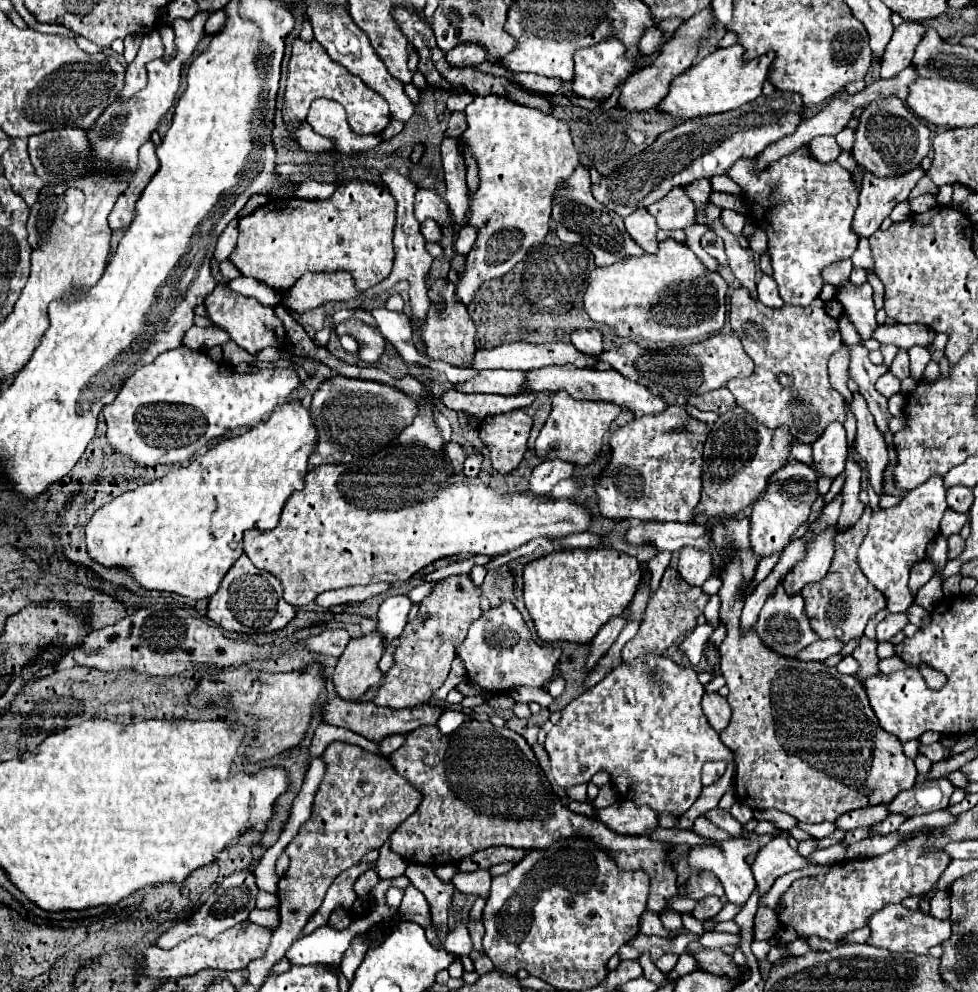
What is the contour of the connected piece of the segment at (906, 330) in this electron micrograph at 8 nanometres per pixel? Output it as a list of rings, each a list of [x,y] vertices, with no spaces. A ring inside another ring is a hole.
[[[896,323],[894,326],[878,326],[878,330],[874,330],[872,338],[878,340],[880,344],[894,344],[902,350],[908,350],[912,346],[930,346],[930,342],[934,342],[936,332],[928,326],[917,323],[902,324]]]

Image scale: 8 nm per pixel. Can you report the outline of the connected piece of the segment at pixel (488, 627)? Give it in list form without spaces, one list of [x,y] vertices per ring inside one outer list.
[[[502,602],[500,606],[482,612],[480,618],[472,622],[462,646],[456,646],[456,654],[464,660],[468,678],[482,686],[482,690],[508,692],[522,684],[540,688],[544,680],[554,674],[562,650],[536,644],[516,606],[512,602]]]

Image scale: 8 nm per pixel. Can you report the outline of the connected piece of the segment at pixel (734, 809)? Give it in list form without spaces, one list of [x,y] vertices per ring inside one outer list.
[[[736,802],[730,808],[729,812],[742,825],[746,824],[753,818],[753,810],[749,806],[746,806],[746,804],[742,804],[742,802]]]

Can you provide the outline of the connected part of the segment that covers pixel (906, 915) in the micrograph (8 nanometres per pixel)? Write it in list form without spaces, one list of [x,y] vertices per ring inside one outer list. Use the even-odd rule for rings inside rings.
[[[890,904],[880,912],[872,914],[868,920],[870,938],[866,940],[870,946],[878,946],[890,952],[914,952],[928,954],[928,950],[936,944],[942,944],[950,938],[950,920],[936,920],[934,916],[922,910],[908,910],[902,904]]]

